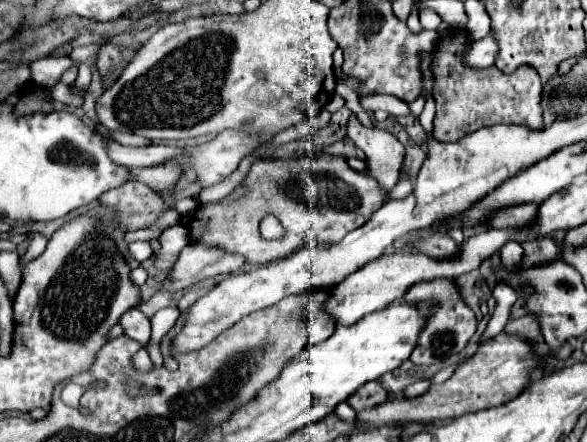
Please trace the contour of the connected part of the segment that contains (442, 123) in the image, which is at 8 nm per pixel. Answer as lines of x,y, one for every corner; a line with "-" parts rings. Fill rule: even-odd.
462,35
444,37
438,41
434,59
430,65
434,85
432,97
436,99
436,115
434,115
434,139
436,141
452,141
458,133
454,133
454,125
464,125
464,117
506,117
510,125
524,125
532,131
544,127
542,111
540,111
540,91
542,81
540,75
524,65
514,73
504,73
496,65
492,67
468,67
464,63
464,51
470,41

